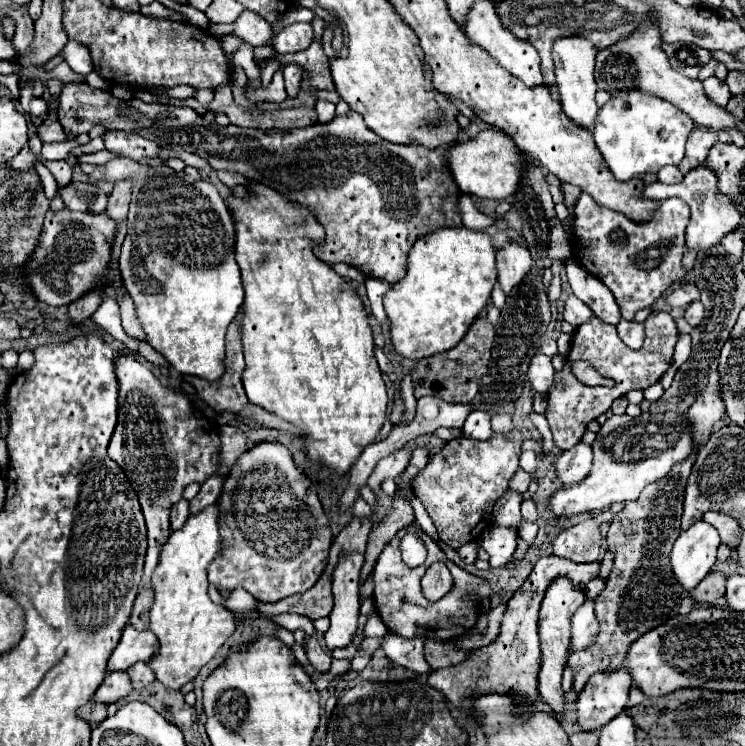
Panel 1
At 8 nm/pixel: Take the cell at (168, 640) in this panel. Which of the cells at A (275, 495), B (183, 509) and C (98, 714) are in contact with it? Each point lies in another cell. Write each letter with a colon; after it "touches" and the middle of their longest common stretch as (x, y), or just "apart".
A: touches (222, 542)
B: touches (183, 524)
C: apart

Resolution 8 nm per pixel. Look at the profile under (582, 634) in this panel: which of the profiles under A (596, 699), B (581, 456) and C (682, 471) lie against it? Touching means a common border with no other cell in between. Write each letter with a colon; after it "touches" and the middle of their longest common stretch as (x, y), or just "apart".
A: apart
B: apart
C: touches (597, 632)

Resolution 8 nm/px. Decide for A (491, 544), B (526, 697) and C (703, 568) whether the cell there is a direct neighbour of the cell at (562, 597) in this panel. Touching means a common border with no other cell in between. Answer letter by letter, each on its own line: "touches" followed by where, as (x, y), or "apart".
A: apart
B: touches (538, 629)
C: apart

